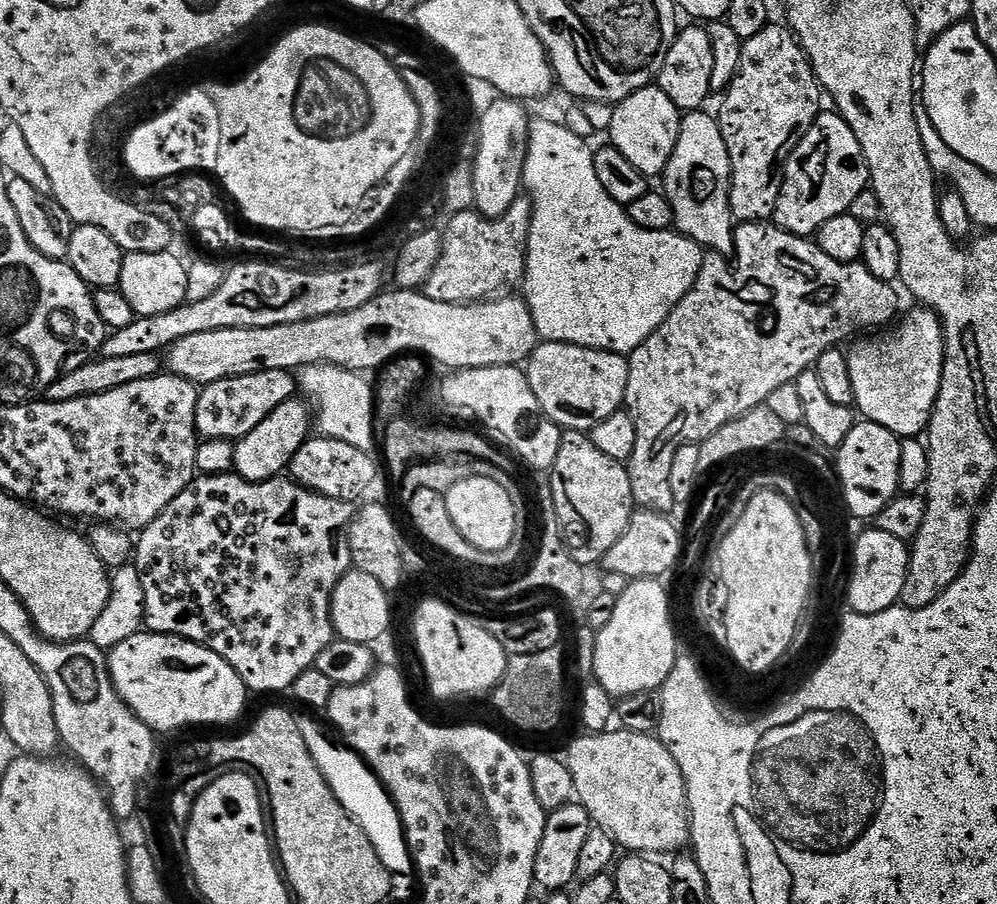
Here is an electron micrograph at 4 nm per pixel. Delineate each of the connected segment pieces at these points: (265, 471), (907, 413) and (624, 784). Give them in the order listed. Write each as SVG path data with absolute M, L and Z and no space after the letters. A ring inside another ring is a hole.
M300 398L287 400L268 414L250 433L235 443L235 466L237 475L248 481L266 481L279 477L291 465L294 454L310 438L310 408Z
M923 306L917 309L917 312L910 313L904 321L901 319L895 327L888 330L893 332L865 335L860 338L865 340L857 339L855 341L857 344L846 352L850 366L850 382L854 382L855 411L863 419L884 426L899 438L916 438L927 429L928 419L932 417L938 398L938 390L942 386L944 328L940 325L940 318L935 312Z
M607 730L595 734L581 734L568 748L566 763L570 778L574 778L575 799L590 814L593 825L605 828L621 849L632 854L676 854L689 843L690 821L688 801L682 770L674 762L674 754L655 735ZM656 796L678 796L680 800L659 800Z

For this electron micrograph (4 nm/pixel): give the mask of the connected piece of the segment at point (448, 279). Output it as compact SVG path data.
M527 198L516 199L506 214L493 220L475 210L451 213L452 237L441 239L440 257L424 283L424 295L434 298L434 302L475 304L495 297L504 290L499 288L507 284L519 285L524 274L531 217L532 204Z

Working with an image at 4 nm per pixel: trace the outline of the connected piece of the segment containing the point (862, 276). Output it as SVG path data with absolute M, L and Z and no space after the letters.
M775 222L740 224L732 234L730 259L732 261L727 264L724 261L727 259L721 253L715 250L709 251L704 257L698 278L686 294L686 298L682 298L682 302L678 302L678 306L674 306L674 310L666 318L666 322L662 322L662 326L658 326L658 330L654 330L654 334L650 334L650 338L646 338L646 342L642 342L642 346L635 348L627 357L628 381L626 382L624 404L627 412L634 418L636 437L634 438L634 454L630 454L626 467L630 478L632 499L641 509L668 514L677 507L674 502L674 493L670 491L670 462L674 462L674 454L681 446L691 440L696 442L708 440L718 430L722 430L722 426L726 426L726 422L746 414L751 408L767 405L770 394L774 394L774 390L778 390L778 386L786 386L796 381L802 373L809 371L815 365L816 359L825 350L843 345L842 342L847 336L855 337L865 330L883 329L897 319L896 307L899 306L900 300L896 297L896 292L892 289L893 285L889 281L874 278L874 274L870 274L870 270L863 262L847 264L830 258L830 254L822 254L815 239L790 234L786 230L782 230Z

